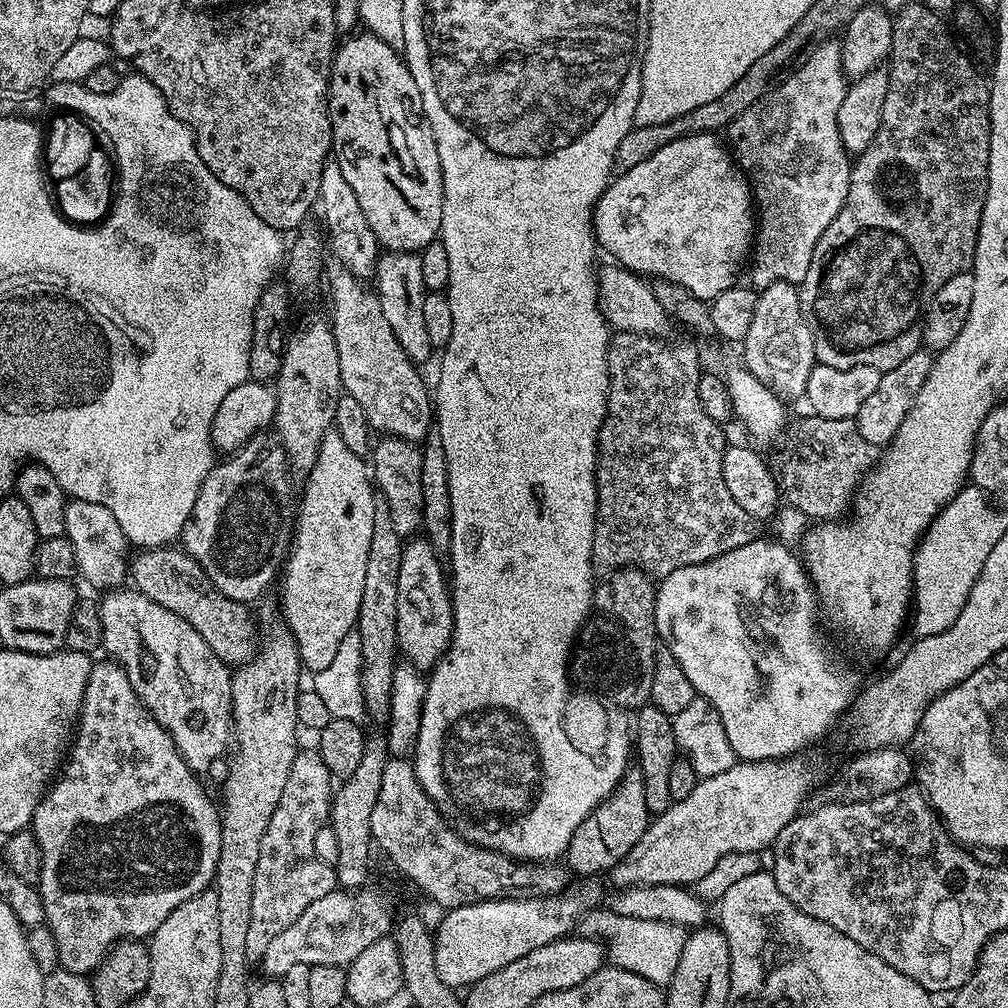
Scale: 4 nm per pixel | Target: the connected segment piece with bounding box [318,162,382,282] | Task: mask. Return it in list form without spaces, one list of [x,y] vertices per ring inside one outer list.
[[[335,162],[325,164],[322,170],[322,186],[320,187],[320,198],[318,201],[318,212],[324,215],[324,224],[328,227],[328,240],[326,242],[332,246],[332,252],[337,261],[343,264],[344,268],[350,270],[358,279],[368,282],[375,277],[376,262],[382,255],[382,249],[378,241],[374,238],[374,230],[370,230],[370,225],[366,223],[366,217],[362,215],[362,206],[358,198],[354,195],[354,190],[343,176],[342,170]]]

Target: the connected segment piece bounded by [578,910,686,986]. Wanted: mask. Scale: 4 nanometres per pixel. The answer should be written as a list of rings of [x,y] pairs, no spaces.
[[[611,910],[589,911],[581,919],[578,932],[593,937],[606,945],[606,956],[615,967],[630,970],[642,978],[661,986],[667,986],[678,970],[678,958],[682,958],[682,946],[686,939],[685,929],[670,922],[650,922],[623,916]]]

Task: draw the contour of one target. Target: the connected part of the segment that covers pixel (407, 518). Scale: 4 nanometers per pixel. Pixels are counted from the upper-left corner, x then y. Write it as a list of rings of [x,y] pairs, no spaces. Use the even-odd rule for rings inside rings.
[[[384,436],[375,441],[370,453],[370,475],[379,499],[386,502],[390,522],[402,538],[412,538],[421,531],[422,518],[422,451],[413,441]]]

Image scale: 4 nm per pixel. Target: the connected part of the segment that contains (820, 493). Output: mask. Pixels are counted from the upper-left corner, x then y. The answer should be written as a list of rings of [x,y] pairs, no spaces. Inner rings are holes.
[[[805,414],[787,429],[784,453],[780,456],[778,483],[783,503],[802,510],[812,522],[835,522],[849,511],[861,480],[876,467],[877,445],[866,442],[856,428],[855,419],[827,420]]]

